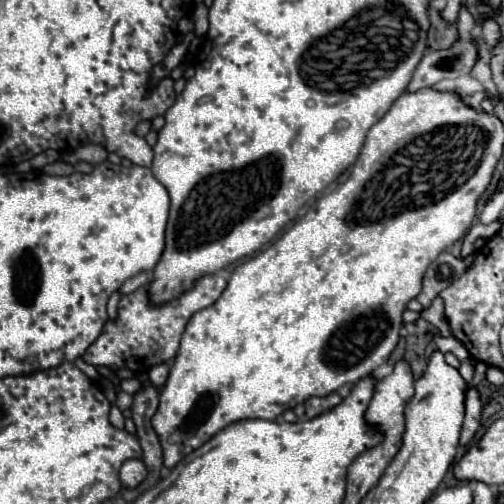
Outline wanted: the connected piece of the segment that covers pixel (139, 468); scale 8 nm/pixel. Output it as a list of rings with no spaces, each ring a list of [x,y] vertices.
[[[127,459],[123,465],[121,465],[121,471],[119,471],[119,479],[121,479],[121,485],[127,487],[127,489],[133,489],[137,487],[147,475],[147,469],[143,465],[141,459]]]

